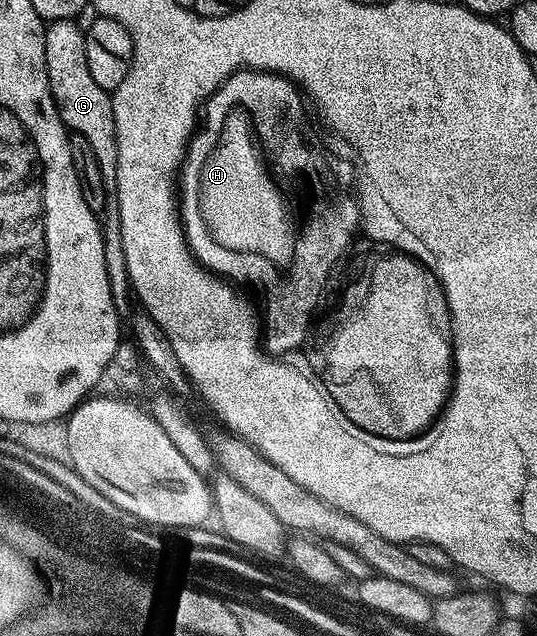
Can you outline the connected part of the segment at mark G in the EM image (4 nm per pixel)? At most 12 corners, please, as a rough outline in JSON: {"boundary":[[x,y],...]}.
{"boundary":[[75,19],[46,27],[50,95],[114,192],[114,100],[88,69]]}

